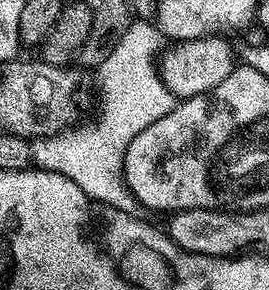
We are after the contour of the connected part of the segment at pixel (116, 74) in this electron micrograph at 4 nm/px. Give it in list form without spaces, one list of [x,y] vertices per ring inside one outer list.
[[[135,19],[124,31],[120,38],[120,43],[112,47],[112,55],[104,59],[104,63],[97,66],[98,85],[102,88],[102,114],[98,117],[98,123],[91,129],[77,129],[68,131],[64,134],[58,134],[55,137],[44,137],[33,142],[34,150],[33,164],[40,169],[46,169],[49,173],[59,173],[64,179],[70,179],[84,195],[88,195],[99,205],[111,205],[125,213],[134,213],[136,202],[131,196],[129,189],[122,178],[122,164],[124,155],[128,151],[128,143],[144,131],[144,127],[152,127],[156,119],[164,119],[174,110],[176,98],[174,92],[166,86],[163,74],[160,72],[160,55],[158,52],[162,49],[164,38],[161,29],[150,19]]]

